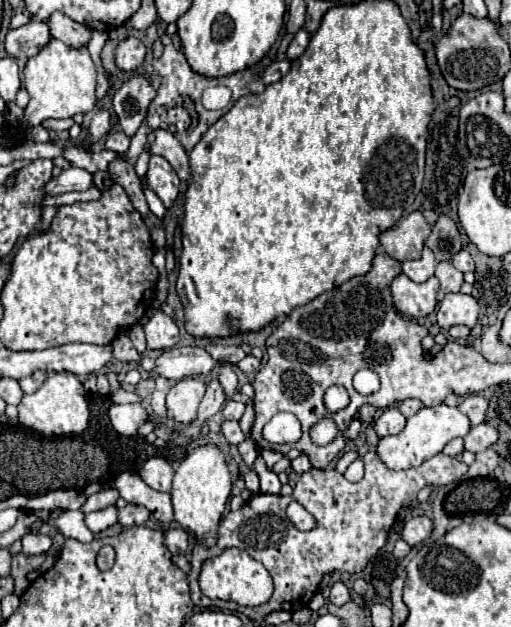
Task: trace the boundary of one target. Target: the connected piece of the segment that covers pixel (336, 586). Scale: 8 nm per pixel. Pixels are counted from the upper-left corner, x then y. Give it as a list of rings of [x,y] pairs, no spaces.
[[[335,581],[335,583],[333,583],[333,587],[331,587],[329,601],[331,601],[333,605],[341,607],[341,605],[345,605],[349,599],[351,599],[351,593],[349,593],[347,585],[345,585],[345,583],[341,583],[341,581]]]

